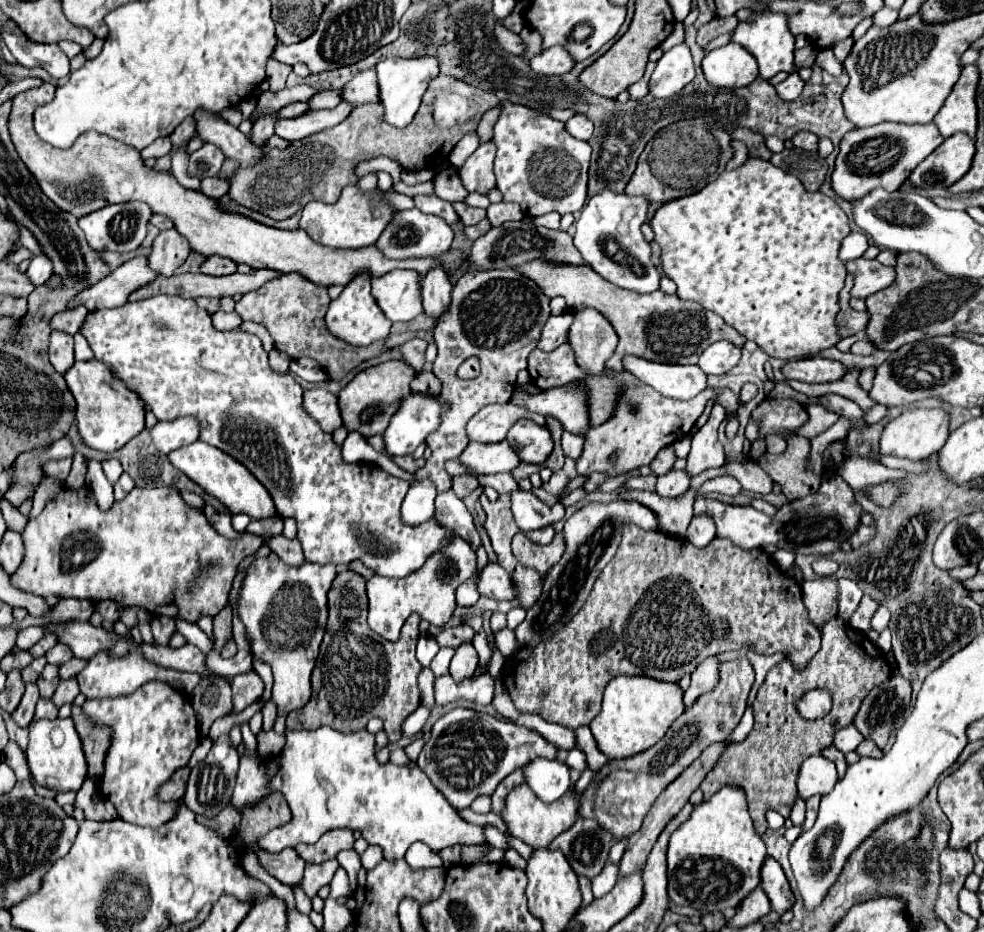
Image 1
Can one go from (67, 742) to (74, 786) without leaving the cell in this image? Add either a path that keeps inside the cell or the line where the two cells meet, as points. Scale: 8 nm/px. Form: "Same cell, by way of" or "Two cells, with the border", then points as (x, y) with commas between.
Same cell, by way of (69, 778)

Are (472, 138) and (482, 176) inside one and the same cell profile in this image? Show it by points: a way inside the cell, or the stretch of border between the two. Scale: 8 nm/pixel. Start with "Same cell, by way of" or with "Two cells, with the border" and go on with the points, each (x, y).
Two cells, with the border (456, 170), (462, 167), (462, 164), (464, 164), (464, 162), (480, 147), (481, 143)

